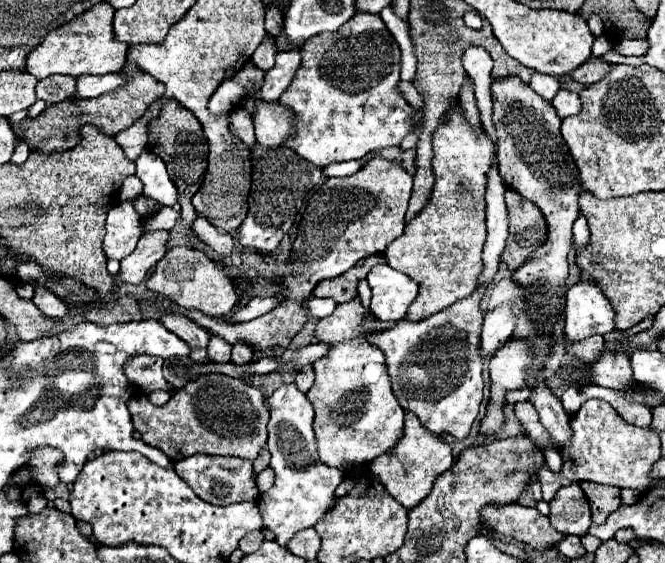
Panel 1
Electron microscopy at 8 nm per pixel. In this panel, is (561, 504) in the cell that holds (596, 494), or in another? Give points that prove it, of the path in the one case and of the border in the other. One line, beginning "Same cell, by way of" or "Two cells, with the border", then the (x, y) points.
Two cells, with the border (580, 484), (582, 491), (584, 491), (584, 495), (586, 495), (586, 499), (588, 499), (589, 506), (591, 507), (591, 520), (593, 524)

